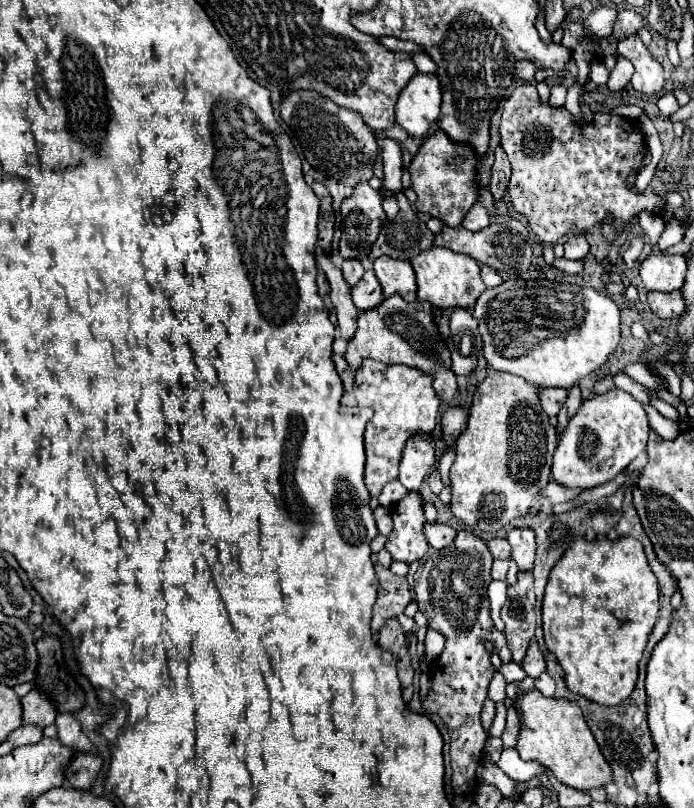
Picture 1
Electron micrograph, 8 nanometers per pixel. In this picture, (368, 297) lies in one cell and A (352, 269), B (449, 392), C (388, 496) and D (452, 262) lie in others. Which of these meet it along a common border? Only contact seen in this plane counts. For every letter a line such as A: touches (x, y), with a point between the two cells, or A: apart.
A: touches (360, 278)
B: touches (373, 307)
C: apart
D: apart

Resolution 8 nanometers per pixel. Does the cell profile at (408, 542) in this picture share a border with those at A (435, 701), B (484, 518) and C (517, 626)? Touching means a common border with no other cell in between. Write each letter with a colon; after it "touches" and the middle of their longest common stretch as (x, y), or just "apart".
A: touches (427, 557)
B: apart
C: apart

